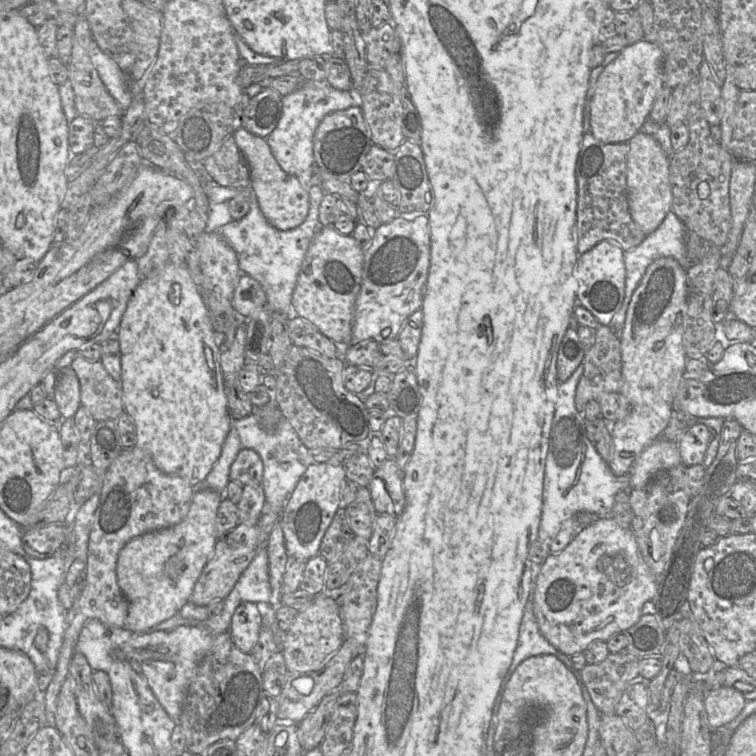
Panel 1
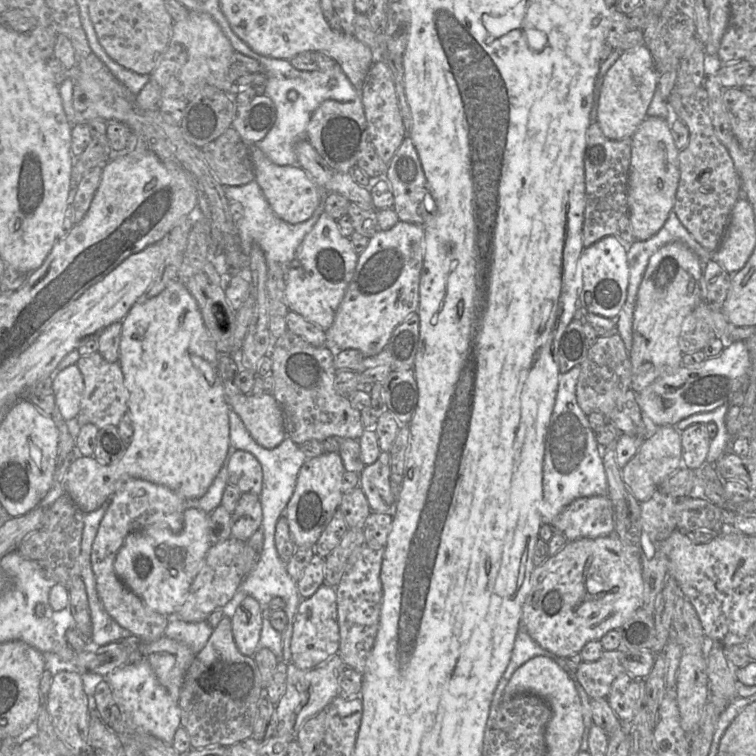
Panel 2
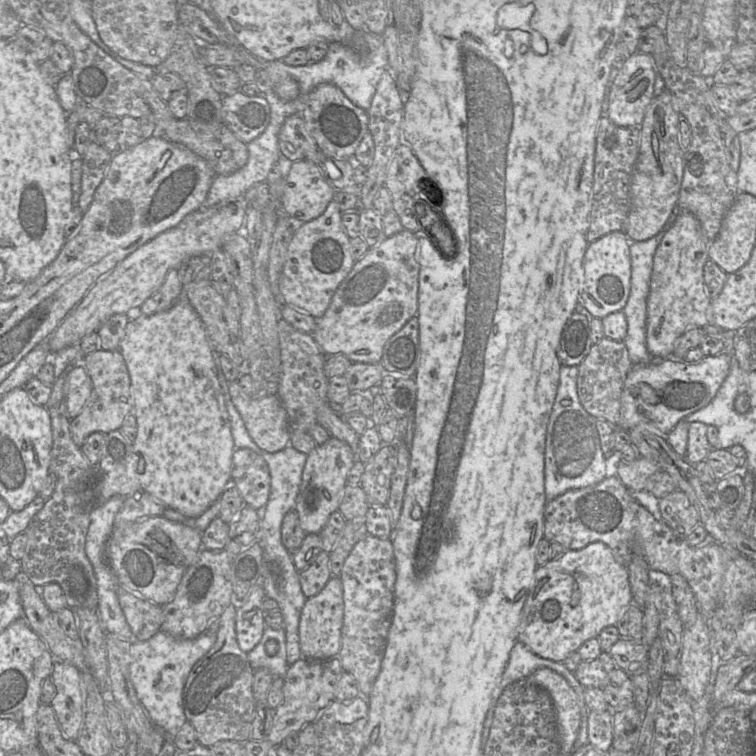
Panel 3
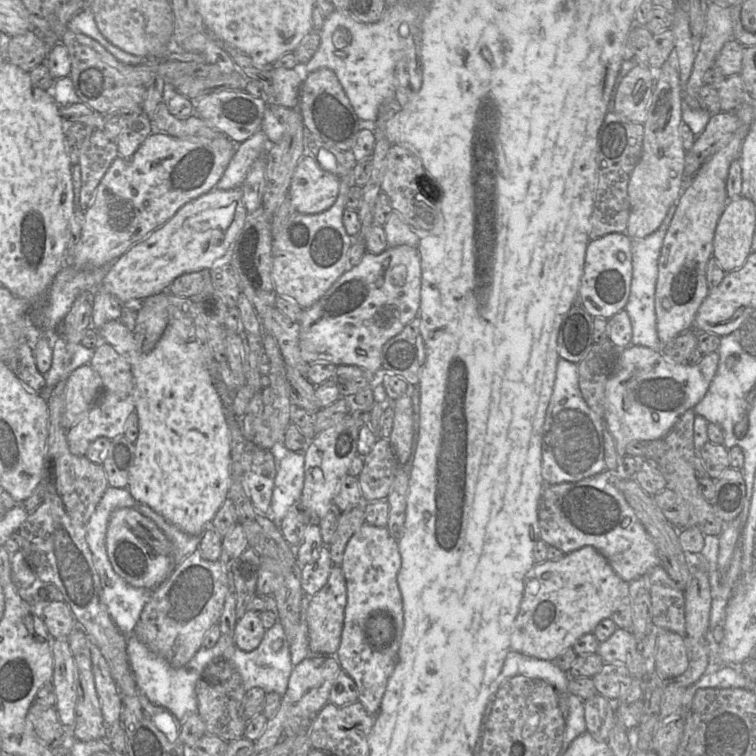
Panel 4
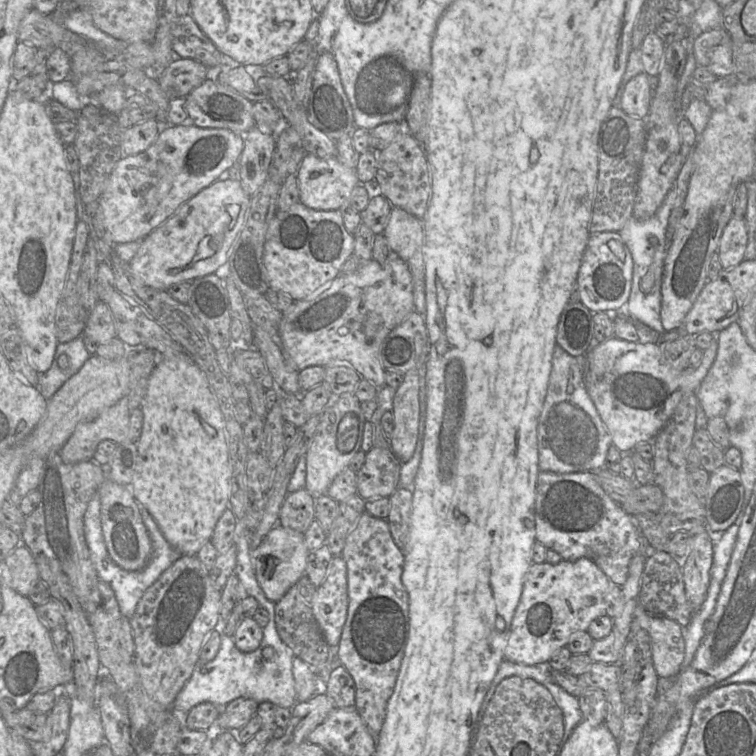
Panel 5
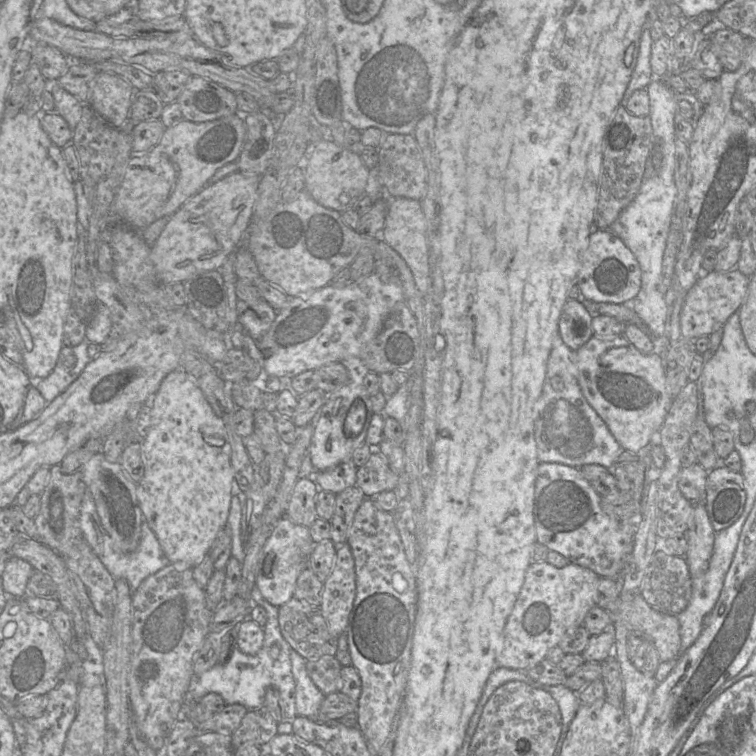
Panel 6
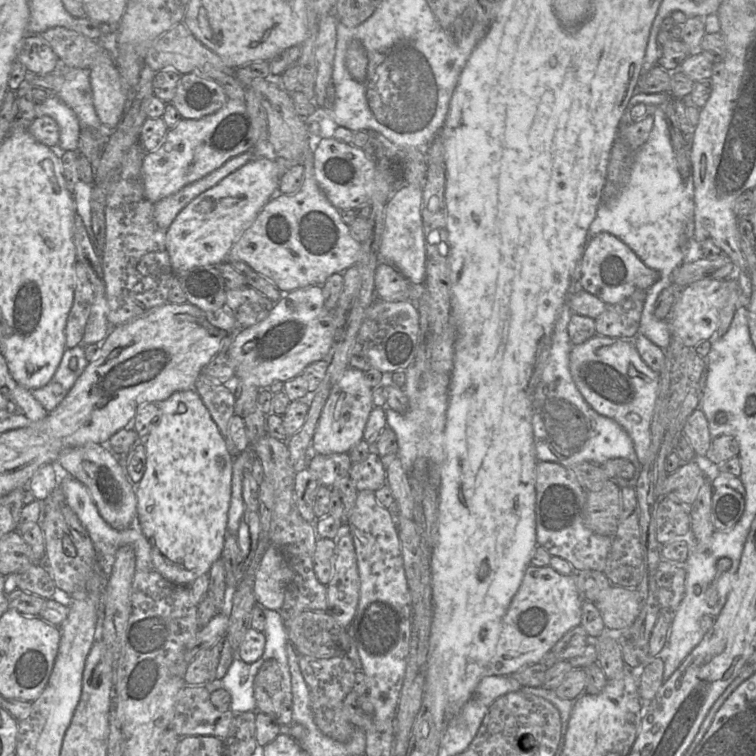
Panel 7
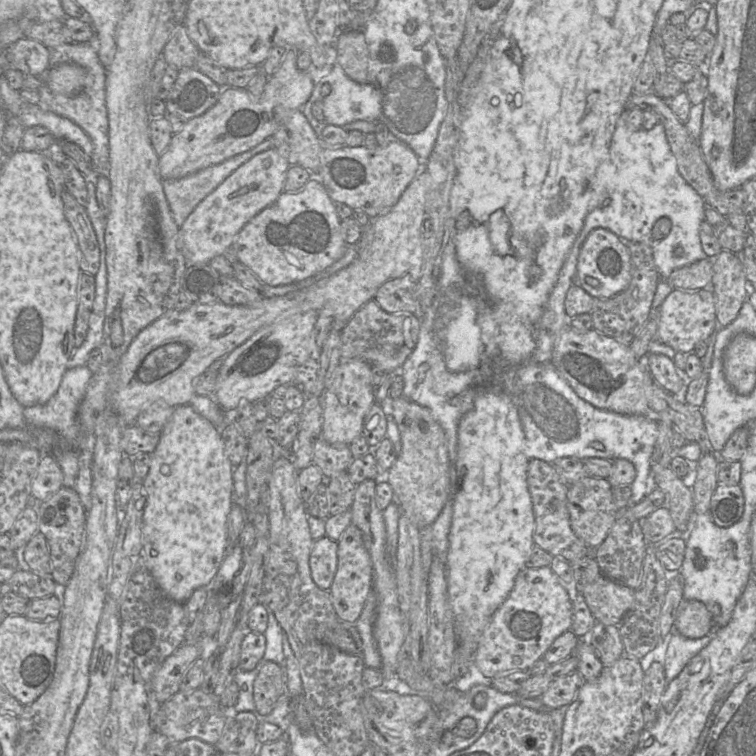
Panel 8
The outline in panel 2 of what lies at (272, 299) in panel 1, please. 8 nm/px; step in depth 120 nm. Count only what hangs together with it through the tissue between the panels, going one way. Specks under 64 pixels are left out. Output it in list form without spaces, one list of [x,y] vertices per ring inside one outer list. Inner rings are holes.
[[[255,179],[241,186],[224,186],[224,193],[229,203],[239,202],[243,206],[243,217],[237,222],[243,252],[249,255],[252,245],[257,243],[265,255],[267,266],[269,264],[280,264],[287,269],[304,237],[311,231],[320,215],[324,212],[324,192],[323,199],[313,215],[308,220],[297,224],[287,223],[273,212]]]

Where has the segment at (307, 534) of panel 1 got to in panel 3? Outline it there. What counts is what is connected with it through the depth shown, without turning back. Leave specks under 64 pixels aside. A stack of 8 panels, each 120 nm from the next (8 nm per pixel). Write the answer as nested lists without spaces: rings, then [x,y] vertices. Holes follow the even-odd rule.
[[[332,436],[324,444],[317,445],[307,455],[302,483],[294,508],[306,534],[319,534],[331,513],[339,511],[344,496],[346,478],[356,459],[356,454],[346,442]]]

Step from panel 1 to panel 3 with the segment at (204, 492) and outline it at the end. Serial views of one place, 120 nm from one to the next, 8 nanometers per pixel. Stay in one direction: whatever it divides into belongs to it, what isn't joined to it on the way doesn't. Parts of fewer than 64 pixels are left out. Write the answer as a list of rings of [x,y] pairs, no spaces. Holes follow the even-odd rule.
[[[164,516],[139,519],[113,529],[107,545],[108,563],[123,586],[163,606],[174,598],[184,573],[202,549],[201,536],[197,529]]]

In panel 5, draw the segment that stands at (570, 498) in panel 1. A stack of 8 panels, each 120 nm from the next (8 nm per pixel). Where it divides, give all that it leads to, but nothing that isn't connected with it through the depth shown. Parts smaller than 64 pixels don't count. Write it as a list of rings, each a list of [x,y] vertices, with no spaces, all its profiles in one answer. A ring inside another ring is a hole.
[[[557,344],[539,417],[537,442],[540,471],[558,474],[597,471],[606,467],[607,454],[613,445],[610,433],[587,392],[581,360]]]

